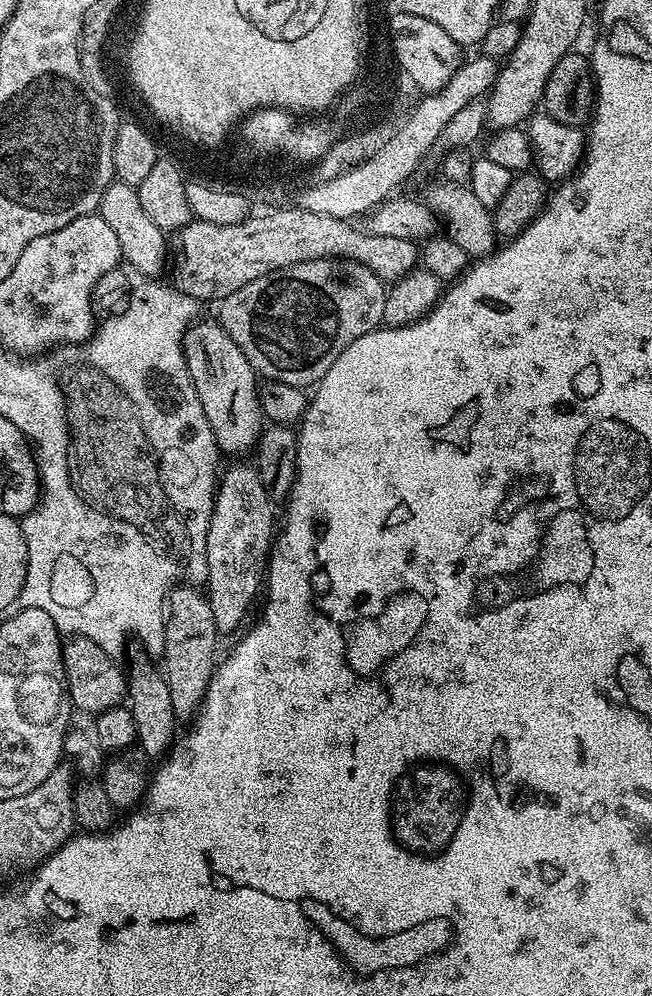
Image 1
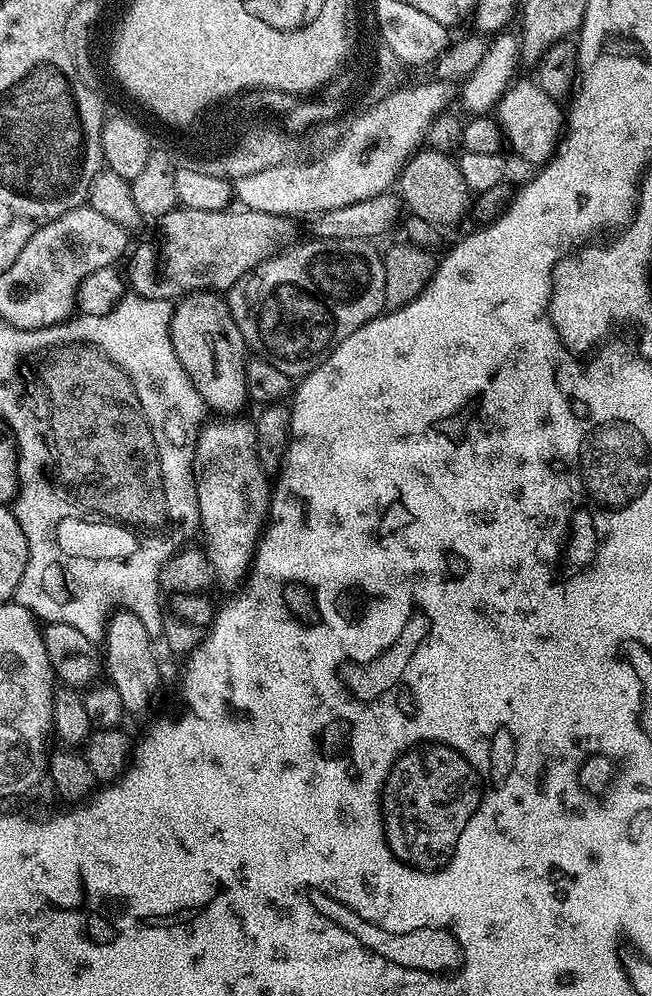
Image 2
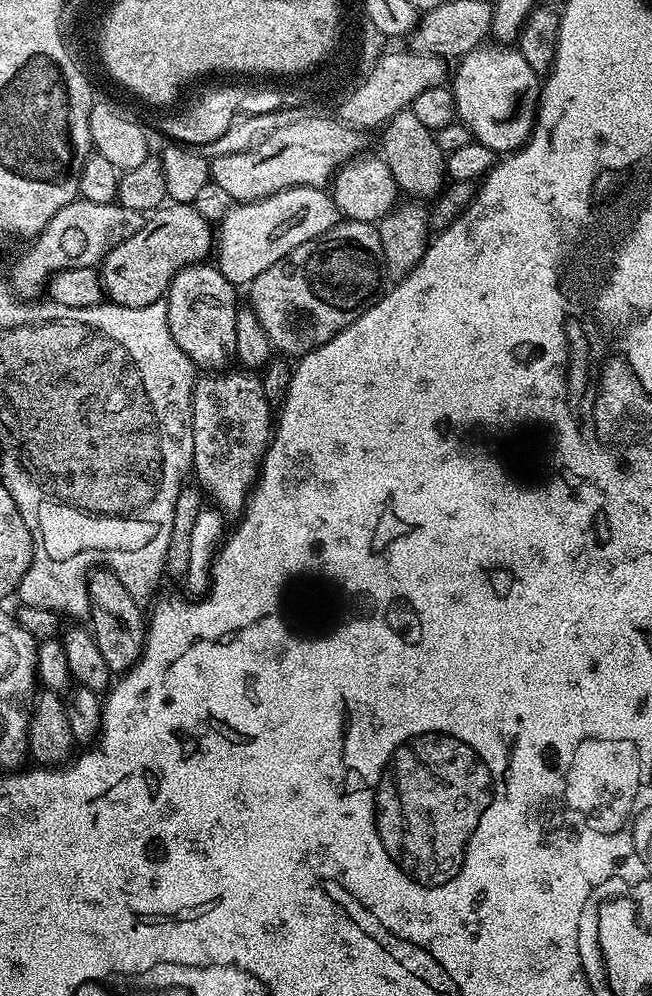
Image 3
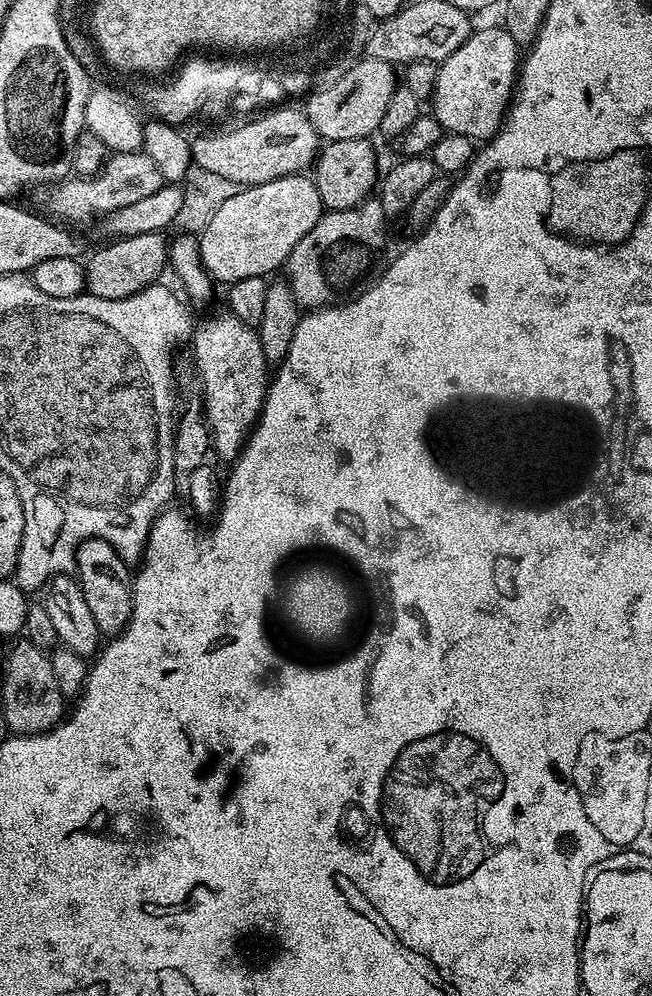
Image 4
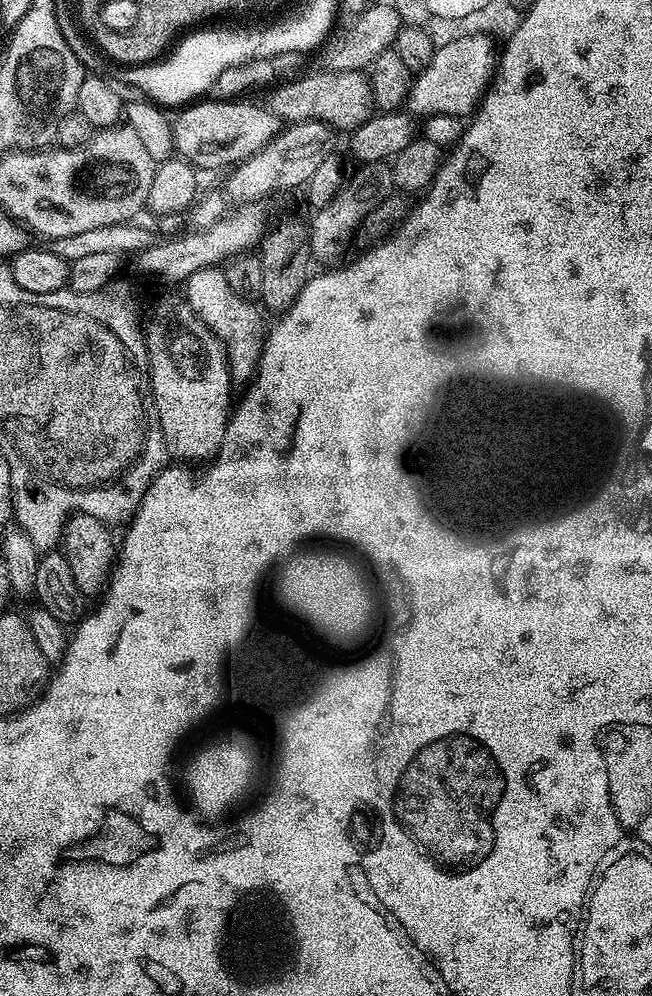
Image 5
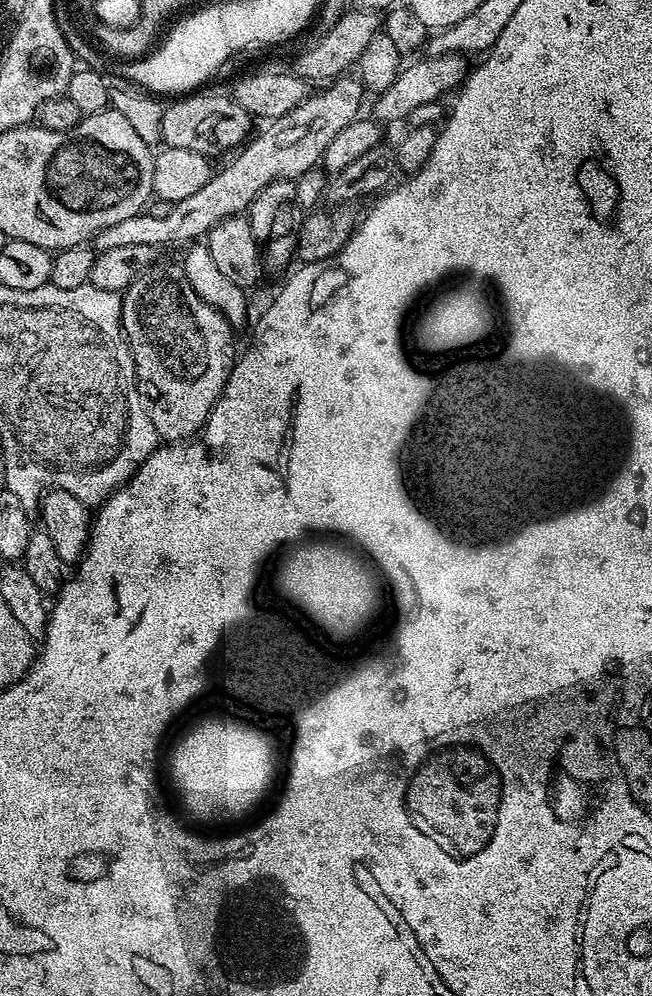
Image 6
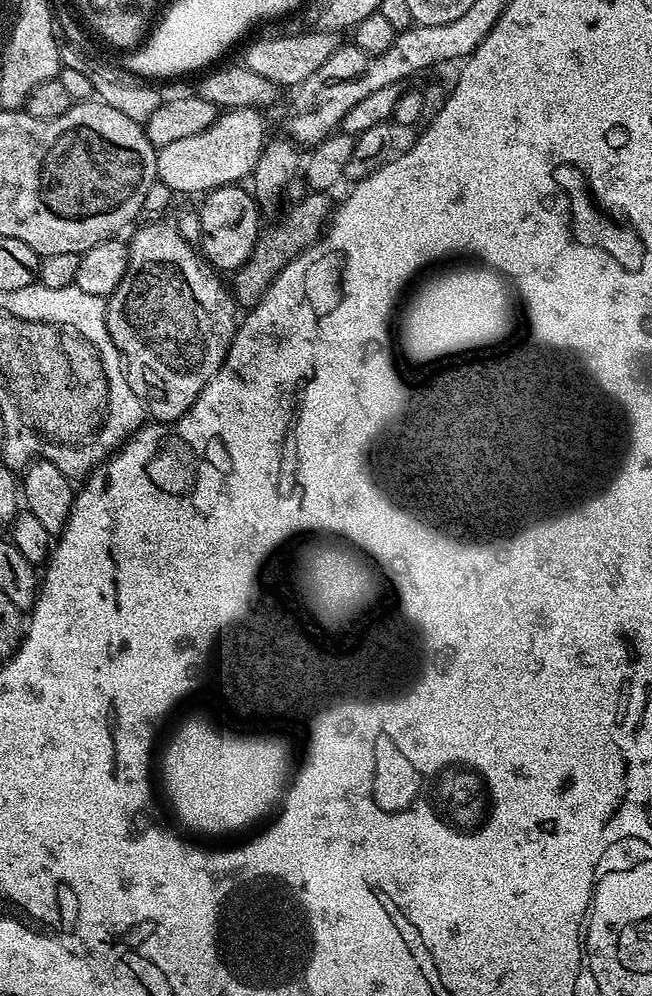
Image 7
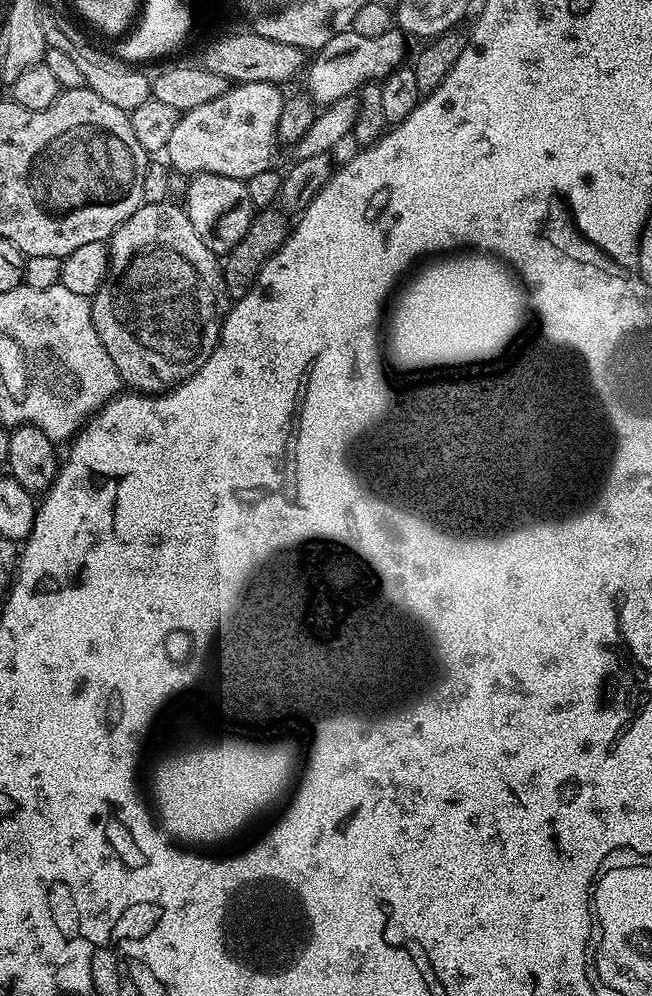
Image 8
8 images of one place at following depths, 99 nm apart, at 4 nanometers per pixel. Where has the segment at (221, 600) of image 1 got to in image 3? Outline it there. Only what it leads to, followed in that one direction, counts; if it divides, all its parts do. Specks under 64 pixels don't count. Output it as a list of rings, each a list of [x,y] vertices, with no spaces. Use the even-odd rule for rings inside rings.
[[[234,368],[228,372],[208,372],[199,375],[192,391],[192,437],[194,450],[192,451],[192,472],[196,476],[197,485],[208,495],[223,513],[239,515],[252,488],[255,487],[263,464],[264,455],[271,443],[274,430],[274,410],[266,398],[263,379],[253,371]]]

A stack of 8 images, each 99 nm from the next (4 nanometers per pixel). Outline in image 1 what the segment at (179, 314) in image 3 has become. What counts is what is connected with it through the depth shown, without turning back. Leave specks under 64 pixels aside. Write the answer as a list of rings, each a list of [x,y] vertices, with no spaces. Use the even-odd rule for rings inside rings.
[[[198,320],[188,328],[183,340],[184,357],[195,393],[202,404],[221,453],[240,454],[253,449],[264,428],[260,408],[258,377],[249,360],[219,321]]]

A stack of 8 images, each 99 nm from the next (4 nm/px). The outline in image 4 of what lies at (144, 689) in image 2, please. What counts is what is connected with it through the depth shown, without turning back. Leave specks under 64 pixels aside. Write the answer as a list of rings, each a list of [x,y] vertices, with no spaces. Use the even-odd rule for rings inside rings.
[[[89,536],[76,547],[75,575],[80,582],[82,594],[94,614],[94,622],[98,622],[101,633],[119,634],[128,625],[132,617],[132,581],[129,565],[110,546],[110,542]]]

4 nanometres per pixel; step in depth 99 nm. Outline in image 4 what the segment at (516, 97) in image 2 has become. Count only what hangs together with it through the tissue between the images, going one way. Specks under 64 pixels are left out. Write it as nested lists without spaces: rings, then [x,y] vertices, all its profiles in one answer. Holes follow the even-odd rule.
[[[504,27],[473,31],[471,38],[462,46],[458,46],[454,54],[439,61],[436,85],[430,99],[431,115],[436,117],[445,132],[466,134],[474,142],[491,140],[500,131],[500,125],[508,115],[508,105],[511,104],[516,91],[521,63],[521,49],[514,42],[514,38],[510,38],[510,34]]]

